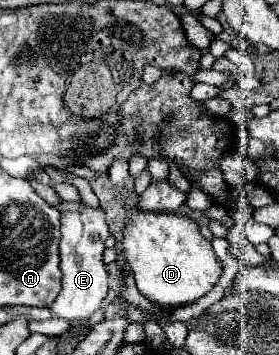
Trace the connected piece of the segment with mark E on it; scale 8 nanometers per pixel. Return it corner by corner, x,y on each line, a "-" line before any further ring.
81,203
81,211
65,211
61,213
61,241
59,241
59,257
61,257
61,273
63,273
63,289
51,311
67,321
73,321
75,327
69,329
71,335
79,335
85,331
81,321
85,321
91,313
101,307
101,301
107,295
107,271
103,263
105,239
109,237
109,227
105,223
105,213
101,209
93,209

